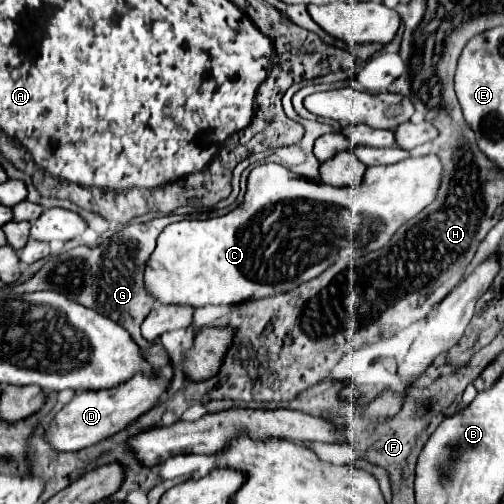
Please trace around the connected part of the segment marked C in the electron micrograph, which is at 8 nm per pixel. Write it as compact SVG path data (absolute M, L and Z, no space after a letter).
M354 146L352 150L362 160L362 164L370 166L364 174L364 182L356 188L334 188L322 182L306 180L290 172L282 164L264 162L250 172L246 198L232 212L220 218L182 220L166 226L164 232L158 236L154 252L150 254L150 264L146 264L146 292L150 292L150 296L154 296L154 300L158 300L160 304L178 304L192 308L200 308L206 304L236 306L246 300L262 300L298 288L298 284L320 276L330 264L336 262L336 256L340 256L342 252L364 256L388 244L394 232L402 224L406 224L406 220L418 216L422 208L430 206L430 202L436 200L438 184L442 182L442 162L434 154L408 158L410 152L398 146Z

